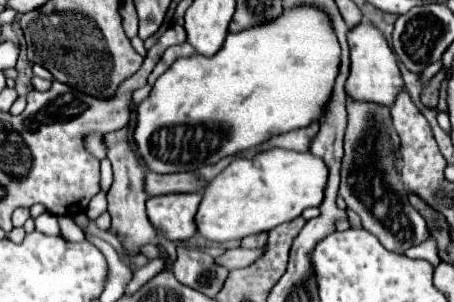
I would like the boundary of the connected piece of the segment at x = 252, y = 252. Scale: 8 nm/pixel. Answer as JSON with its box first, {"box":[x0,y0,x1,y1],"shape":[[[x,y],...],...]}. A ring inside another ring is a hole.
{"box":[217,247,265,269],"shape":[[[237,247],[237,249],[225,251],[225,255],[221,255],[217,261],[221,265],[227,265],[227,269],[237,269],[237,267],[247,267],[255,263],[259,257],[263,257],[263,253],[265,253],[265,247],[259,247],[259,249]]]}

